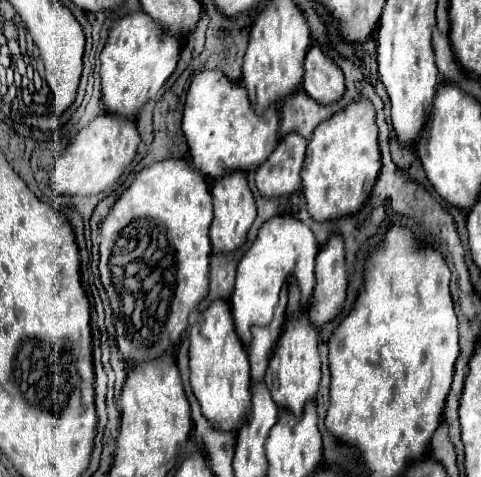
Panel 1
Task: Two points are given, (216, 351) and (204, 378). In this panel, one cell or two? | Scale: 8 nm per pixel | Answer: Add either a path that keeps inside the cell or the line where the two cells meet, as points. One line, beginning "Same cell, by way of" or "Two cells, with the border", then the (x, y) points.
Same cell, by way of (201, 377)

